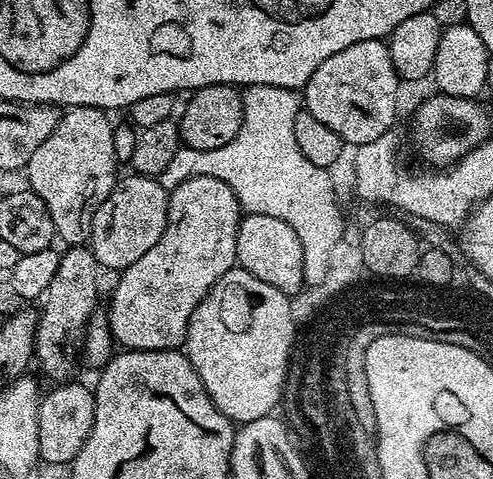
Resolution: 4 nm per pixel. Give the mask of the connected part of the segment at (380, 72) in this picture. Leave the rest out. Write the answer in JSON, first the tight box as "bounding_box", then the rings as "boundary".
{"bounding_box":[302,41,401,147],"boundary":[[[362,41],[329,55],[302,90],[306,112],[321,119],[325,127],[337,131],[348,146],[356,147],[380,138],[393,129],[395,108],[399,105],[401,79],[395,73],[393,59],[387,50],[387,41]]]}

